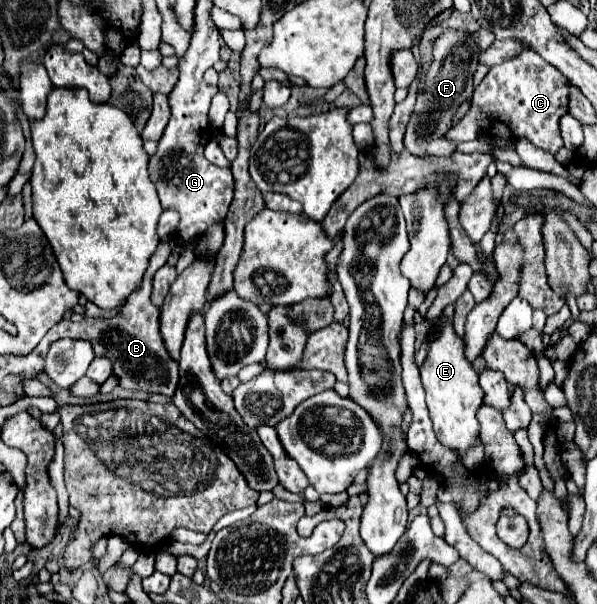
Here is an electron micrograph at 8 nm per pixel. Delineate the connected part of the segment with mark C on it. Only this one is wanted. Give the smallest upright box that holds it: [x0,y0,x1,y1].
[447,50,569,154]

